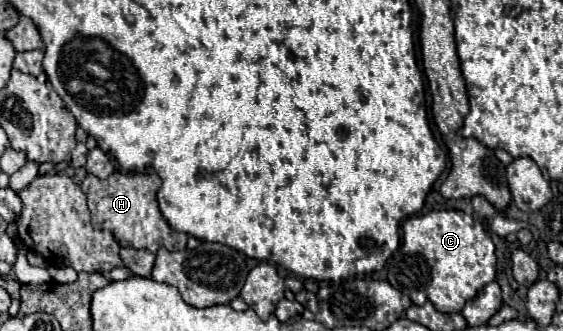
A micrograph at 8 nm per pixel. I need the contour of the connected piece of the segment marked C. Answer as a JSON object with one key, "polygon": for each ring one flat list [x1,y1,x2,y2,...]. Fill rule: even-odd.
{"polygon":[[454,209,430,211,426,215,408,217,402,223,402,245,392,255,392,261,388,265,388,283,394,289,400,289,404,295,408,295,414,305,424,305,426,301,432,301,440,313,458,313,462,311,464,303,478,293,478,289,482,289,486,283,494,279,496,279,496,247,486,229,482,227,482,223,472,215]]}

